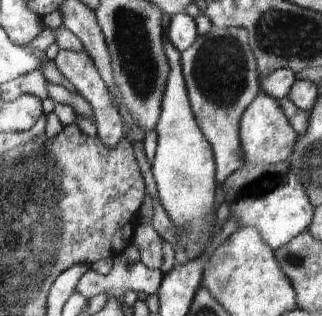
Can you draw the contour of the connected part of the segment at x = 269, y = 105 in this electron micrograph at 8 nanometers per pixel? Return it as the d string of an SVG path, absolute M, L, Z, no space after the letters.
M260 91L246 108L240 122L239 138L245 162L250 165L288 161L297 142L297 135L284 110L272 96Z

